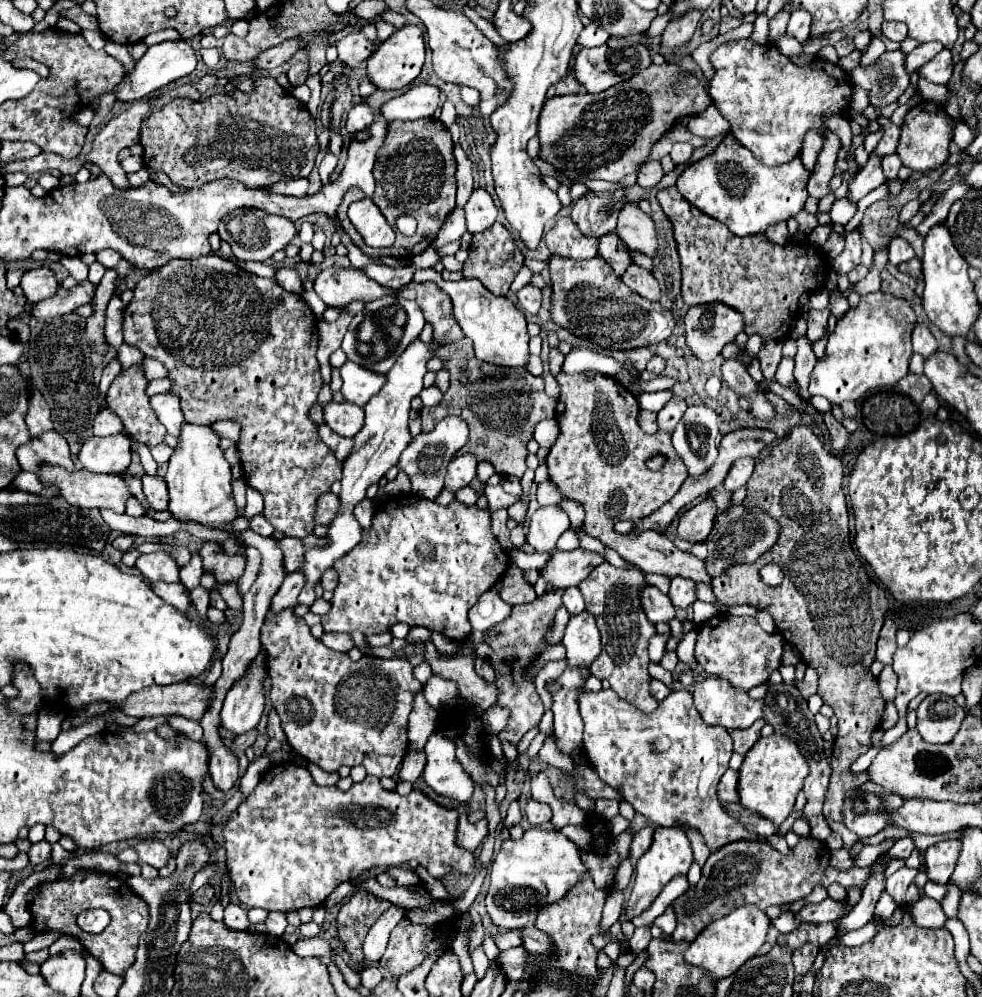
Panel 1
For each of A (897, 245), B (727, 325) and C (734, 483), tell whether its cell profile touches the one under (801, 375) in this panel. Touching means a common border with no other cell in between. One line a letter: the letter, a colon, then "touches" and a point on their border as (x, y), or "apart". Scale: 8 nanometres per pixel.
A: apart
B: apart
C: apart

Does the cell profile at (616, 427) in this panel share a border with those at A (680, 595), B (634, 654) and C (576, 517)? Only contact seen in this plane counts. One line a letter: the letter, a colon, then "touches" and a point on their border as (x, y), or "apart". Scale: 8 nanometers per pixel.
A: touches (684, 577)
B: touches (638, 566)
C: touches (580, 504)

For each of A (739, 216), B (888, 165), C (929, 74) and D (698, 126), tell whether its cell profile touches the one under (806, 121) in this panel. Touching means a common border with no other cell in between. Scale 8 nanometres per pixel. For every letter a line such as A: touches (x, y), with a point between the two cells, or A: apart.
A: touches (777, 164)
B: apart
C: apart
D: touches (722, 116)

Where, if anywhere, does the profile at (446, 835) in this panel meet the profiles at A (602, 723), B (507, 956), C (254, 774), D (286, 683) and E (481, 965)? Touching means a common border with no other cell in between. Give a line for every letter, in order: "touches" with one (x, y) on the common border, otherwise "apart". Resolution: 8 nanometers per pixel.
A: apart
B: apart
C: touches (260, 779)
D: touches (373, 775)
E: apart

